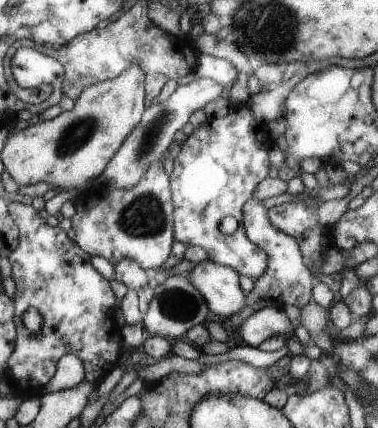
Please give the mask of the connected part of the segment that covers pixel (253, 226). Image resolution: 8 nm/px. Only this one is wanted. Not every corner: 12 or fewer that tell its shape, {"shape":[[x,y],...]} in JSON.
{"shape":[[263,201],[242,207],[246,235],[266,252],[265,273],[245,293],[235,332],[262,308],[302,309],[311,269],[297,239],[268,221]]}

